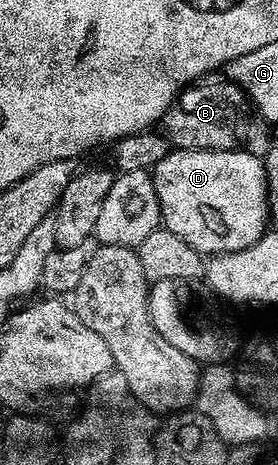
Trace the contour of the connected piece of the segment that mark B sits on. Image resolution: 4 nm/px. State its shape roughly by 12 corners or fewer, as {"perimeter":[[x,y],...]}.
{"perimeter":[[226,78],[184,88],[163,115],[168,145],[230,152],[245,120]]}

